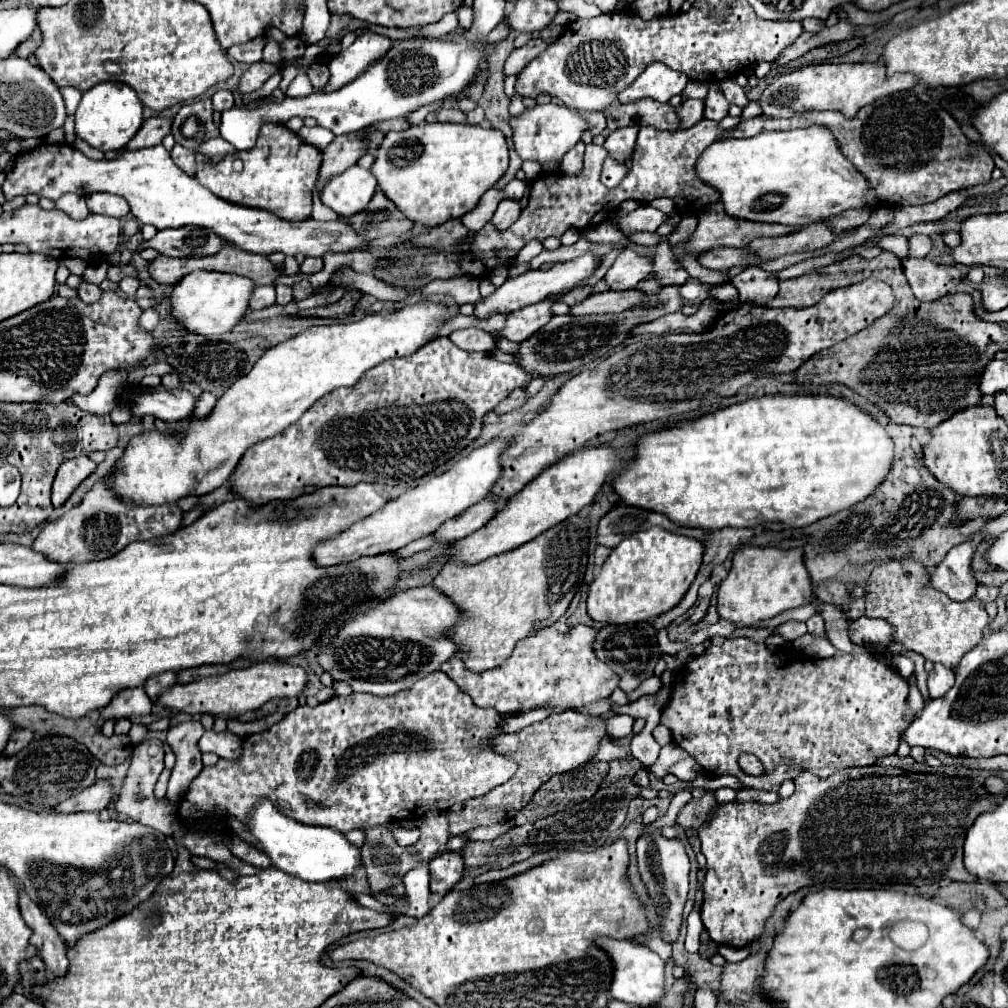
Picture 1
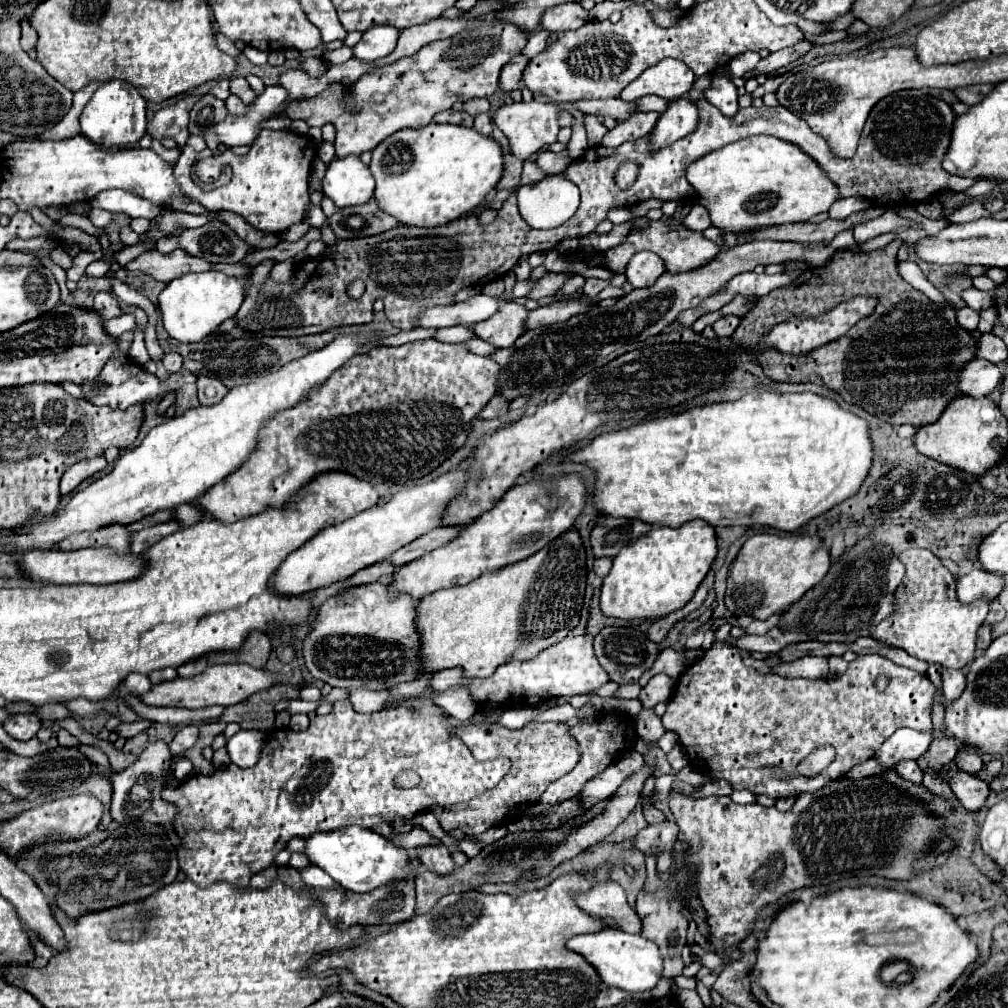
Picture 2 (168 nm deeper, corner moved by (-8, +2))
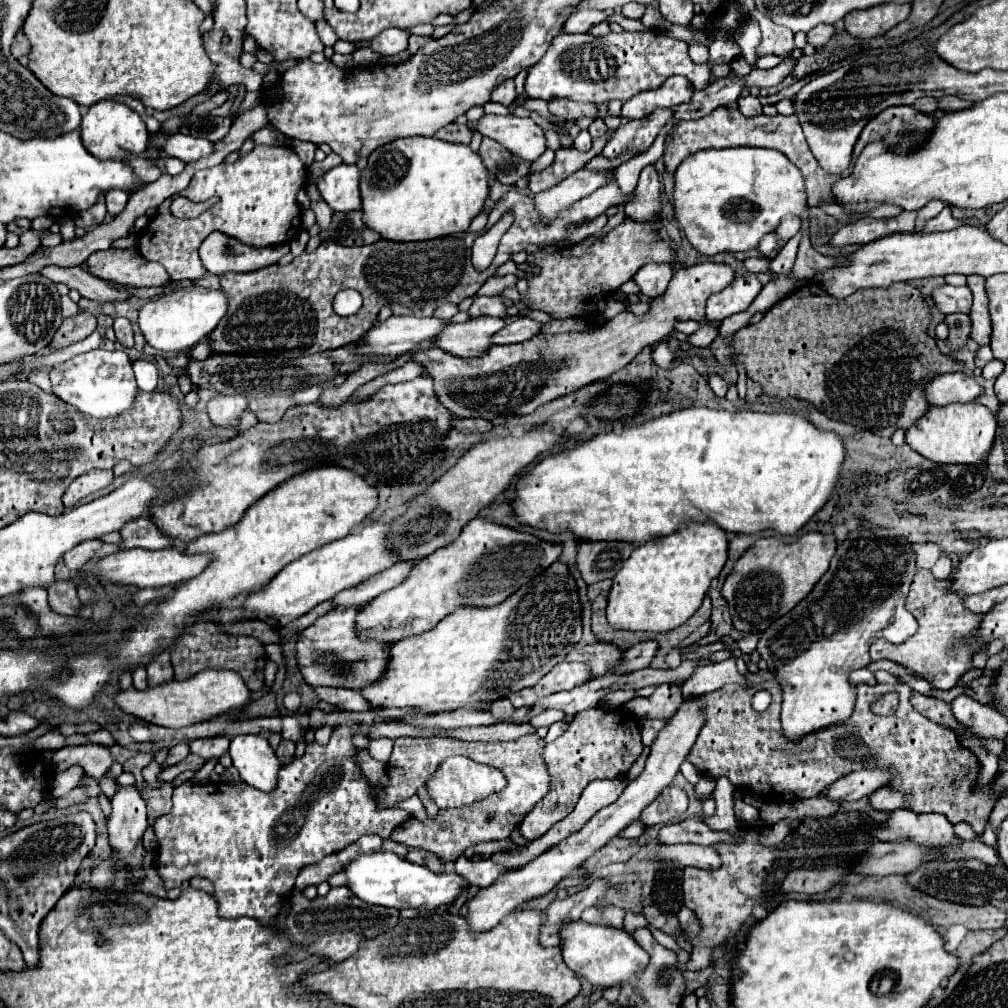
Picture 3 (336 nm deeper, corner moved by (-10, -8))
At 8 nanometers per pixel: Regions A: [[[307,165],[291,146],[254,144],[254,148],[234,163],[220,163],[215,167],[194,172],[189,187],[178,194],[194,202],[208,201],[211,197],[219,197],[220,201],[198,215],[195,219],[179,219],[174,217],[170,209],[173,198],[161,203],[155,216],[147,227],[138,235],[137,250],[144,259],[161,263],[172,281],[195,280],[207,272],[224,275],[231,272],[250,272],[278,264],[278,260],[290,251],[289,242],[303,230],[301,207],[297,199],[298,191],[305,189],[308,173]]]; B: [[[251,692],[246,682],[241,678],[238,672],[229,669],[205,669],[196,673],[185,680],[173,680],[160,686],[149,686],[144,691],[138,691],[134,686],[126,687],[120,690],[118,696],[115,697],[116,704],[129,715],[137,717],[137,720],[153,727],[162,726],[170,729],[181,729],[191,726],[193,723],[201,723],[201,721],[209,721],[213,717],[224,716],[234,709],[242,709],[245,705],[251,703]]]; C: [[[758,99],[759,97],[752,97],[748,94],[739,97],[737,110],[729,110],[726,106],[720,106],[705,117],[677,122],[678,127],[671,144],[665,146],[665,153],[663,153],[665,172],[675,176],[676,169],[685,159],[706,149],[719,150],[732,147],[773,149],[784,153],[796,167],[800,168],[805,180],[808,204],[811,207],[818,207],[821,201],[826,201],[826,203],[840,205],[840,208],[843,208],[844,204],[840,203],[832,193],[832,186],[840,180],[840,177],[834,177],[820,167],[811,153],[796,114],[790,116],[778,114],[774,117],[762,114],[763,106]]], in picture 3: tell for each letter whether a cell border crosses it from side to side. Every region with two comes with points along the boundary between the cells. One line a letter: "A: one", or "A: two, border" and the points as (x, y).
A: two, border (288, 242), (257, 247), (220, 230), (214, 230), (198, 247), (199, 259), (207, 271)
B: one
C: two, border (736, 110), (739, 110), (745, 116), (761, 114)

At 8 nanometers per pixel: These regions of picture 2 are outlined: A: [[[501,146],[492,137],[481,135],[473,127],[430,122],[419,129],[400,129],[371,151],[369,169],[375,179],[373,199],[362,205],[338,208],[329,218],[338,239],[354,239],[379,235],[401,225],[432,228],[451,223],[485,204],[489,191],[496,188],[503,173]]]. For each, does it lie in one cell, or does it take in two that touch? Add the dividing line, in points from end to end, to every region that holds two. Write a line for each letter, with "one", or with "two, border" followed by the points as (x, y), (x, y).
A: two, border (373, 198), (375, 204), (382, 211), (387, 212), (401, 223)

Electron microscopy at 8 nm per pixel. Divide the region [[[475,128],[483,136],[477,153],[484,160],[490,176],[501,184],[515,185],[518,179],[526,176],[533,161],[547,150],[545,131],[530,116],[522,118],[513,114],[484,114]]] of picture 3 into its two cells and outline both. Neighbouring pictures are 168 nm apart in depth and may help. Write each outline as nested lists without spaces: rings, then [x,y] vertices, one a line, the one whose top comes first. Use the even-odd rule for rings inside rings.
[[[484,114],[475,128],[525,163],[532,164],[547,150],[545,131],[530,116]]]
[[[483,137],[479,150],[477,153],[484,160],[490,176],[501,184],[515,185],[518,179],[526,176],[531,167],[531,163],[521,161],[503,145],[488,137]]]

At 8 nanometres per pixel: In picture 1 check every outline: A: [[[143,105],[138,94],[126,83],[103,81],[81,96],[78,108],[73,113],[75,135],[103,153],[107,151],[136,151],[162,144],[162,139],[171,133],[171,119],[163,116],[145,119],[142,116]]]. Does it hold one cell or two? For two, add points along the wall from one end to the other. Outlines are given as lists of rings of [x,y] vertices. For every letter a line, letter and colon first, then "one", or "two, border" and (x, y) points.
A: two, border (145, 121), (126, 143), (125, 148)

